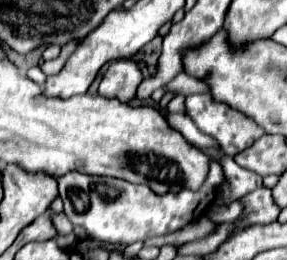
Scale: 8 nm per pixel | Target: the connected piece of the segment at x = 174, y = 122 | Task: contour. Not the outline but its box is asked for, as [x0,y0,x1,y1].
[165,112,219,148]

